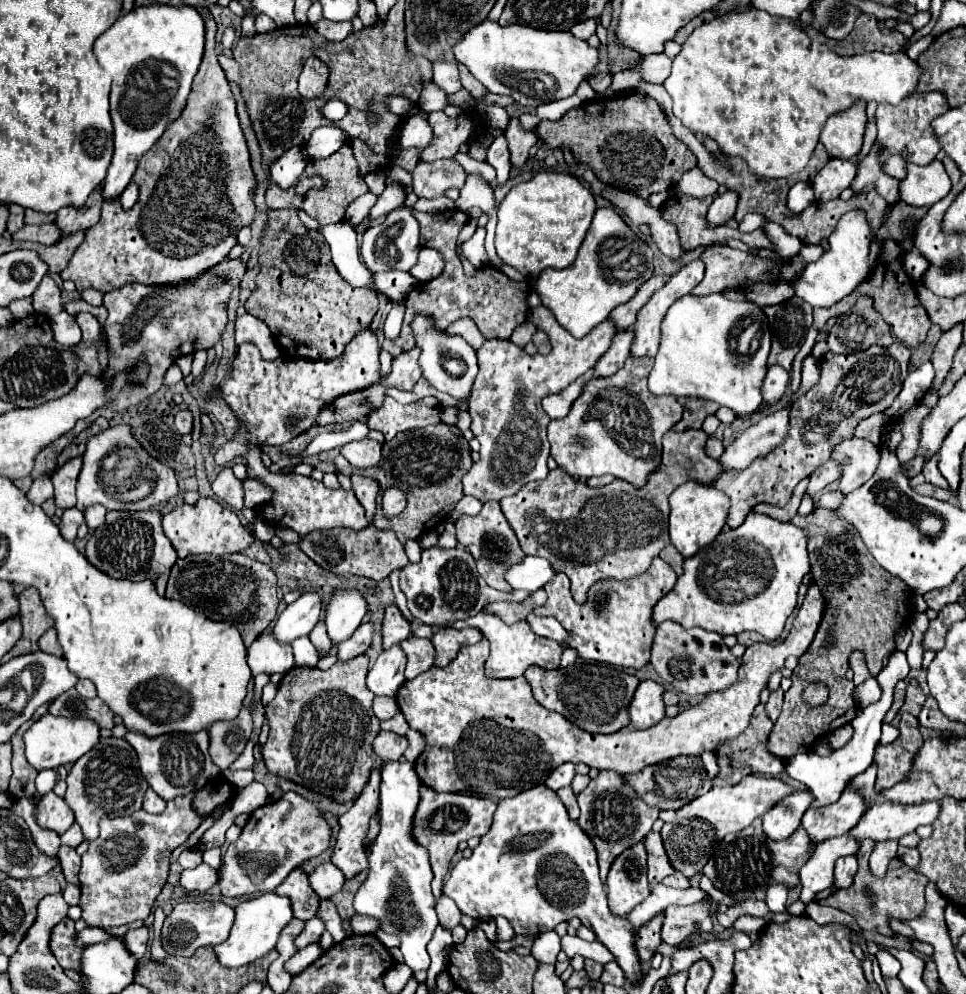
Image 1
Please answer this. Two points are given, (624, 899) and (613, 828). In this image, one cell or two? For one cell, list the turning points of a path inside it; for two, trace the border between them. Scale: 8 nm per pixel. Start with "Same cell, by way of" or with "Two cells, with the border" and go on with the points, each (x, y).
Two cells, with the border (604, 882), (614, 860), (624, 850), (632, 848), (632, 846), (638, 845), (643, 841)

